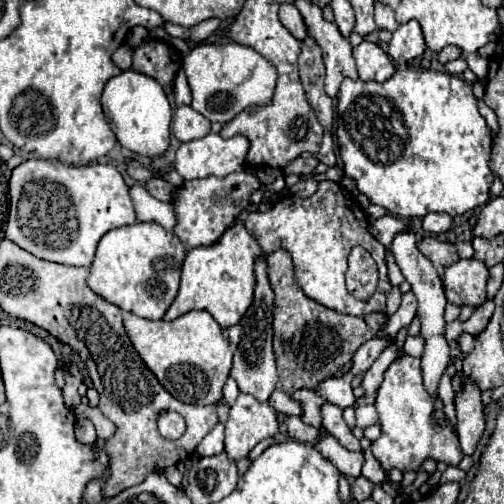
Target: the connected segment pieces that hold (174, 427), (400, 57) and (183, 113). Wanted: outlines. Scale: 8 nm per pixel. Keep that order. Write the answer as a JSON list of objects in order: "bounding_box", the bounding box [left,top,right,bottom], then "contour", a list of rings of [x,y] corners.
[{"bounding_box":[158,412,186,440],"contour":[[[162,412],[160,418],[158,418],[158,430],[164,438],[176,440],[186,430],[186,424],[184,424],[184,418],[178,412]]]},{"bounding_box":[388,20,426,68],"contour":[[[410,20],[392,34],[392,40],[388,44],[388,54],[394,58],[394,62],[404,68],[410,60],[422,56],[426,50],[426,42],[422,36],[422,28],[416,20]]]},{"bounding_box":[172,106,212,142],"contour":[[[178,106],[172,116],[172,132],[180,142],[190,142],[210,134],[212,122],[206,120],[200,112],[194,112],[190,106]]]}]

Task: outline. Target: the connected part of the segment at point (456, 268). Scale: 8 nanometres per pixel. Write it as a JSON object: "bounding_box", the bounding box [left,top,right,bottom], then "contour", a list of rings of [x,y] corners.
{"bounding_box":[444,258,488,308],"contour":[[[470,258],[448,266],[444,272],[444,290],[448,302],[472,308],[484,304],[486,280],[488,280],[488,268],[486,264],[482,264],[482,260]]]}

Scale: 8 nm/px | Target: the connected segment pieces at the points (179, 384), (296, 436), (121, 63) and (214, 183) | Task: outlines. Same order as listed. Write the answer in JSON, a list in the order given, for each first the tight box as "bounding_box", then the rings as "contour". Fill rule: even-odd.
[{"bounding_box":[124,310,232,406],"contour":[[[190,310],[172,322],[146,320],[124,312],[124,326],[140,358],[174,398],[198,406],[216,404],[222,398],[222,386],[230,376],[232,356],[222,328],[206,310]]]},{"bounding_box":[286,416,318,442],"contour":[[[290,416],[288,420],[286,420],[286,426],[288,426],[288,436],[292,438],[292,440],[298,440],[298,442],[316,442],[316,438],[318,438],[318,430],[316,428],[312,428],[312,426],[308,426],[308,424],[304,424],[298,416]]]},{"bounding_box":[112,46,132,70],"contour":[[[120,46],[114,54],[112,54],[112,62],[120,68],[120,70],[128,70],[132,66],[132,48],[130,46]]]},{"bounding_box":[172,172,260,248],"contour":[[[234,172],[226,178],[198,178],[198,180],[184,180],[174,192],[172,192],[172,206],[176,214],[176,226],[174,234],[190,244],[190,248],[196,246],[210,246],[216,244],[226,232],[228,226],[234,224],[234,220],[250,206],[250,196],[260,188],[260,182],[256,174],[248,172]]]}]

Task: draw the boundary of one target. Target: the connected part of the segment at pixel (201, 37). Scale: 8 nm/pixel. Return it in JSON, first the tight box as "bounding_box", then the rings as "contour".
{"bounding_box":[162,18,222,42],"contour":[[[208,18],[192,28],[184,28],[184,26],[178,26],[178,24],[170,24],[166,22],[162,28],[166,30],[168,36],[174,36],[174,38],[182,38],[182,40],[196,40],[196,42],[204,42],[214,30],[218,30],[222,22],[218,18]]]}

